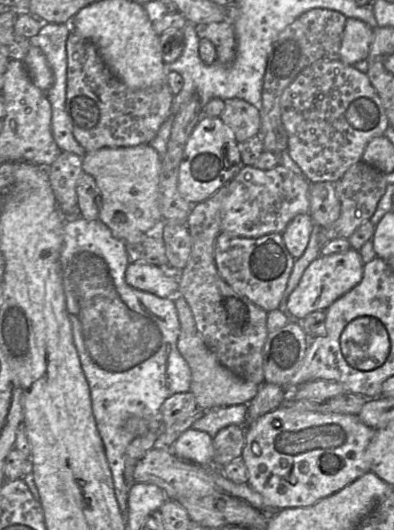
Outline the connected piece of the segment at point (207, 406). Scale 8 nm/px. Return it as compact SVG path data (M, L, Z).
M176 295L174 301L180 322L177 347L191 369L190 392L194 394L198 407L202 410L211 410L238 404L248 404L255 397L260 386L235 375L224 367L199 333L186 299Z

